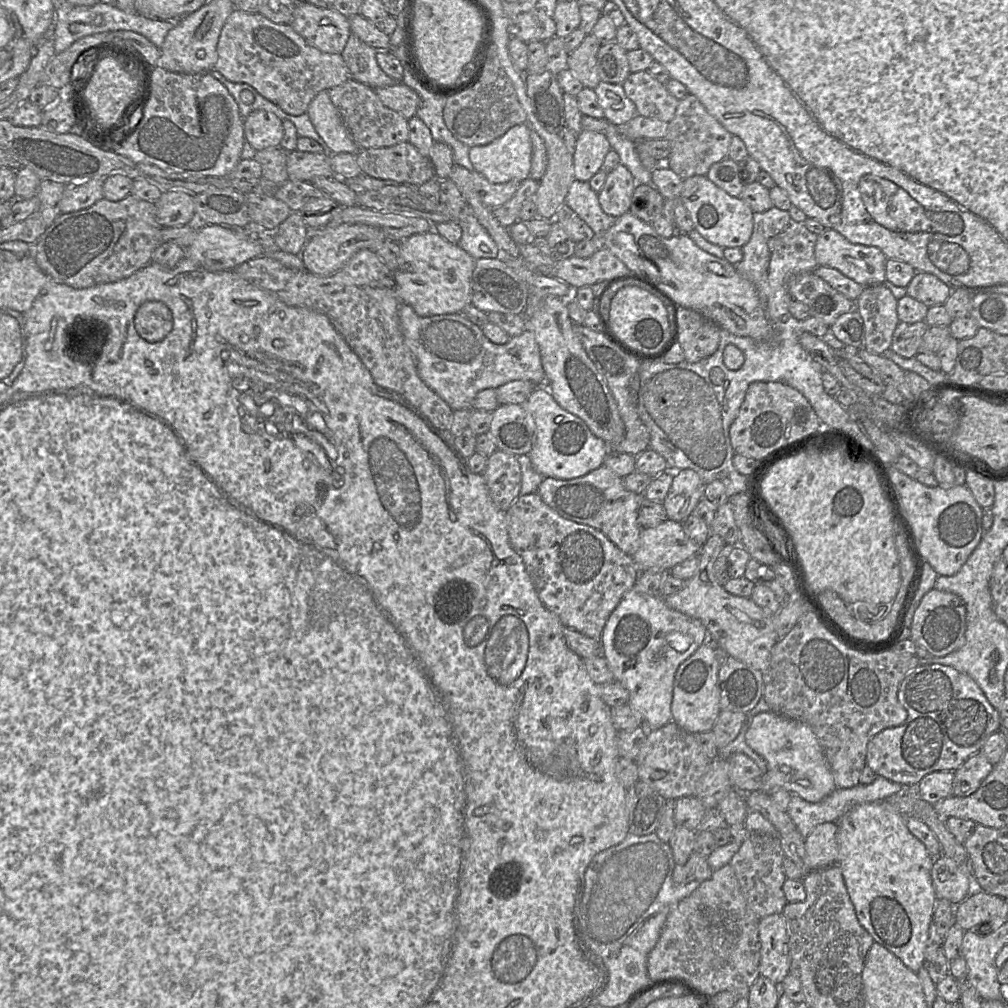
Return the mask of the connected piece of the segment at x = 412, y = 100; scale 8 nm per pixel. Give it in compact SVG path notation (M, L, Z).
M402 82L374 90L386 107L400 113L407 120L416 115L420 98L413 89Z

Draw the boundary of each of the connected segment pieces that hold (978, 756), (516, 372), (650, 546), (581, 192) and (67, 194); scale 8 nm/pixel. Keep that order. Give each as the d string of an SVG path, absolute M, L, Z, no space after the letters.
M981 751L969 757L954 772L952 796L966 797L973 794L993 767Z
M401 304L399 320L420 378L453 411L472 408L476 395L487 388L497 389L514 380L527 380L536 386L545 383L539 347L531 329L511 337L506 344L495 344L463 313L425 317L418 315L411 306Z
M666 519L655 527L641 529L639 547L631 557L639 571L670 571L675 565L693 555L697 555L701 547L702 545L699 545L688 537L682 523Z
M574 180L565 197L567 204L593 230L597 238L601 237L617 220L616 217L606 214L600 206L598 193L594 191L588 181Z
M91 179L81 184L68 184L60 202L61 214L91 207L103 198L104 179Z

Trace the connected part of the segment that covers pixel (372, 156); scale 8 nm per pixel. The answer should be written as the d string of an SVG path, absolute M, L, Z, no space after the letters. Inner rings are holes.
M409 141L391 147L359 149L356 156L362 173L373 178L420 186L435 177L429 158L423 156Z

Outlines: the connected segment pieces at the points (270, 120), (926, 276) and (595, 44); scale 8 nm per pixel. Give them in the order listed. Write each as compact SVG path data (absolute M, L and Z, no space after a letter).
M253 110L243 120L245 140L256 150L279 147L283 137L282 120L266 110Z
M916 272L906 288L908 296L924 303L927 307L944 305L952 291L951 287L927 272Z
M587 34L582 43L569 54L568 68L584 87L595 89L601 81L597 68L597 55L602 43L593 34Z

